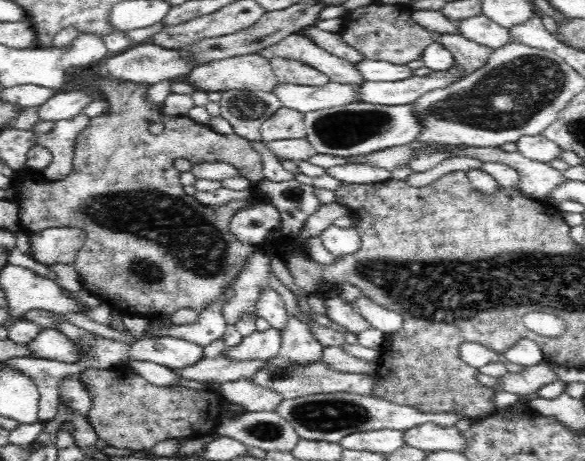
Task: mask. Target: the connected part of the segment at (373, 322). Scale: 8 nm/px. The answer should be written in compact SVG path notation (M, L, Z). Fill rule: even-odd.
M367 295L356 300L356 308L371 327L383 331L387 336L401 328L403 318L399 316L398 312L383 308L383 306L369 300Z

